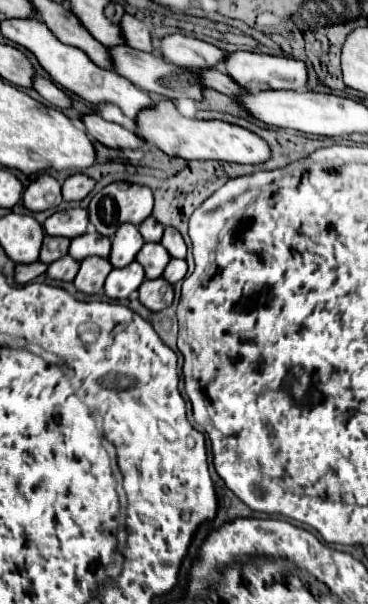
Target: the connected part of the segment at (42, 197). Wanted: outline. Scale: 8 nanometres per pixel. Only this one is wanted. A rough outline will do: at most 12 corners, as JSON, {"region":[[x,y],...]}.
{"region":[[47,173],[23,191],[29,211],[59,207],[61,183]]}

